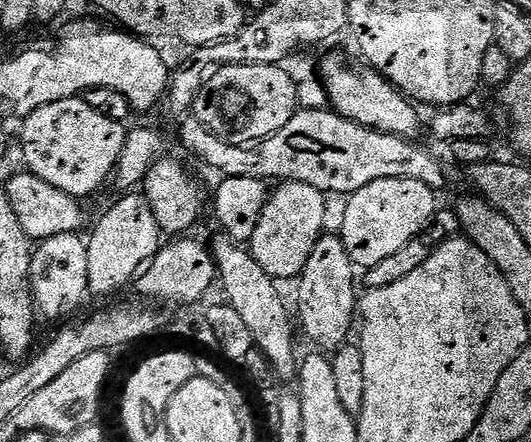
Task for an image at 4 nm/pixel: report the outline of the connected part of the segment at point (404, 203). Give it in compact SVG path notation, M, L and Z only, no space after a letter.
M377 179L377 183L350 194L343 209L341 236L352 263L364 270L372 269L381 259L405 247L409 239L420 236L435 217L435 197L436 190L417 183L417 179Z

